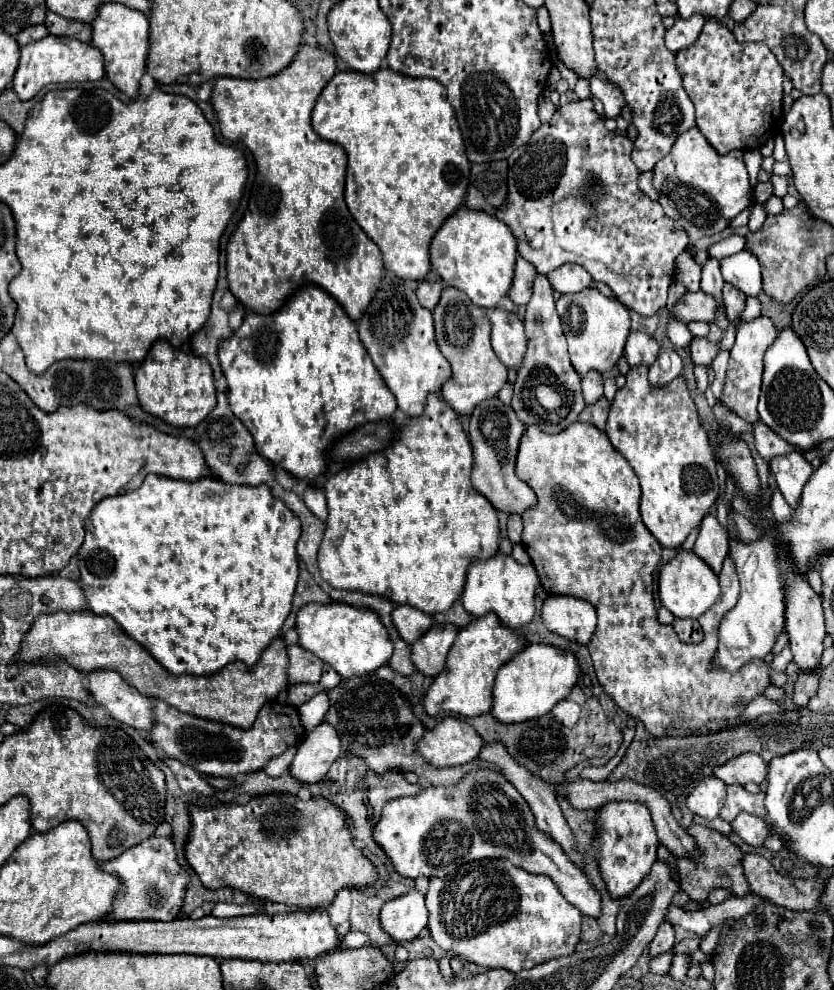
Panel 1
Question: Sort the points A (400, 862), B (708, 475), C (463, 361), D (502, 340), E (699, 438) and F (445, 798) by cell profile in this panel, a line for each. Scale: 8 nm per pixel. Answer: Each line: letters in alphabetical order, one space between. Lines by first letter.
A F
B E
C
D

